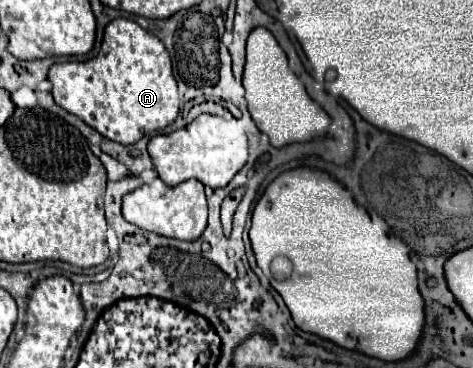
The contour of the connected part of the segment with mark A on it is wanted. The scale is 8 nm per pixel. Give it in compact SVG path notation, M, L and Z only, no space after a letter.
M115 18L105 28L105 38L101 44L101 50L97 58L85 60L85 62L63 62L53 64L49 70L49 80L53 84L53 98L55 102L81 118L85 124L93 126L101 136L121 142L121 144L133 144L141 140L145 134L163 130L165 126L173 124L179 116L179 96L177 96L177 82L173 78L169 52L161 44L157 36L143 30L139 24L127 20L127 18Z

